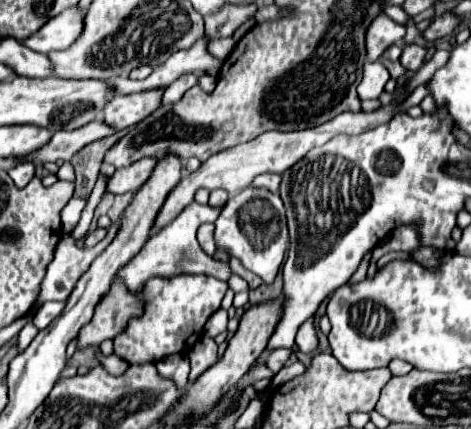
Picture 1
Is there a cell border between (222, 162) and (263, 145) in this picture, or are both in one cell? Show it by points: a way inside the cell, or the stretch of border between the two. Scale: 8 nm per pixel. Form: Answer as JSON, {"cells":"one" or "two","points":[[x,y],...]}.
{"cells":"one","points":[[242,154]]}

